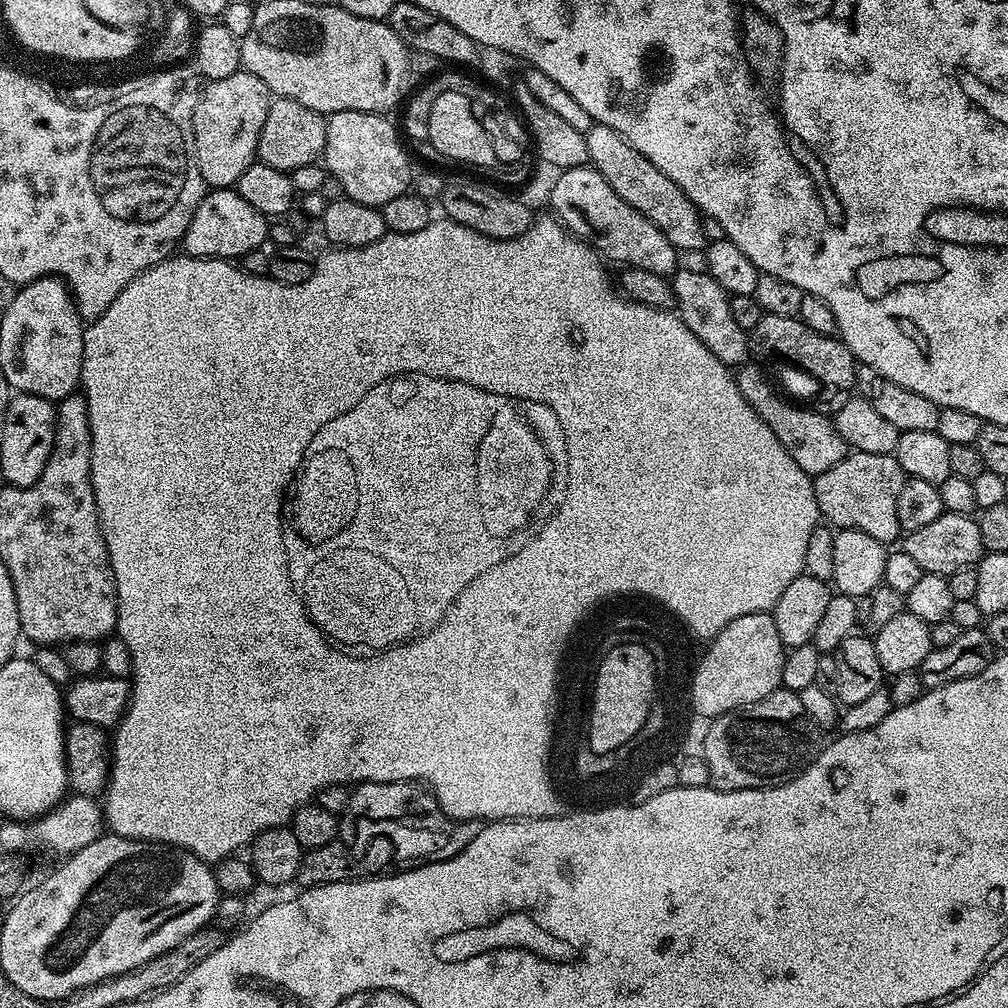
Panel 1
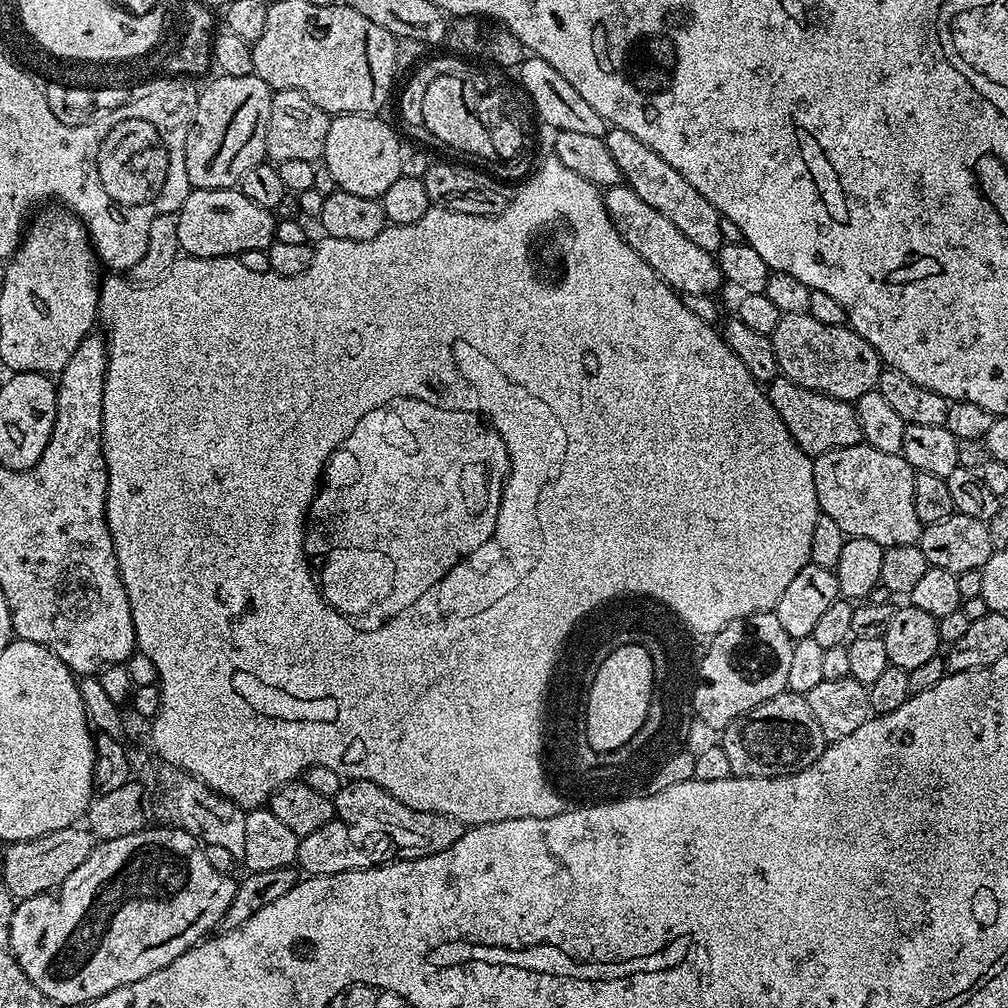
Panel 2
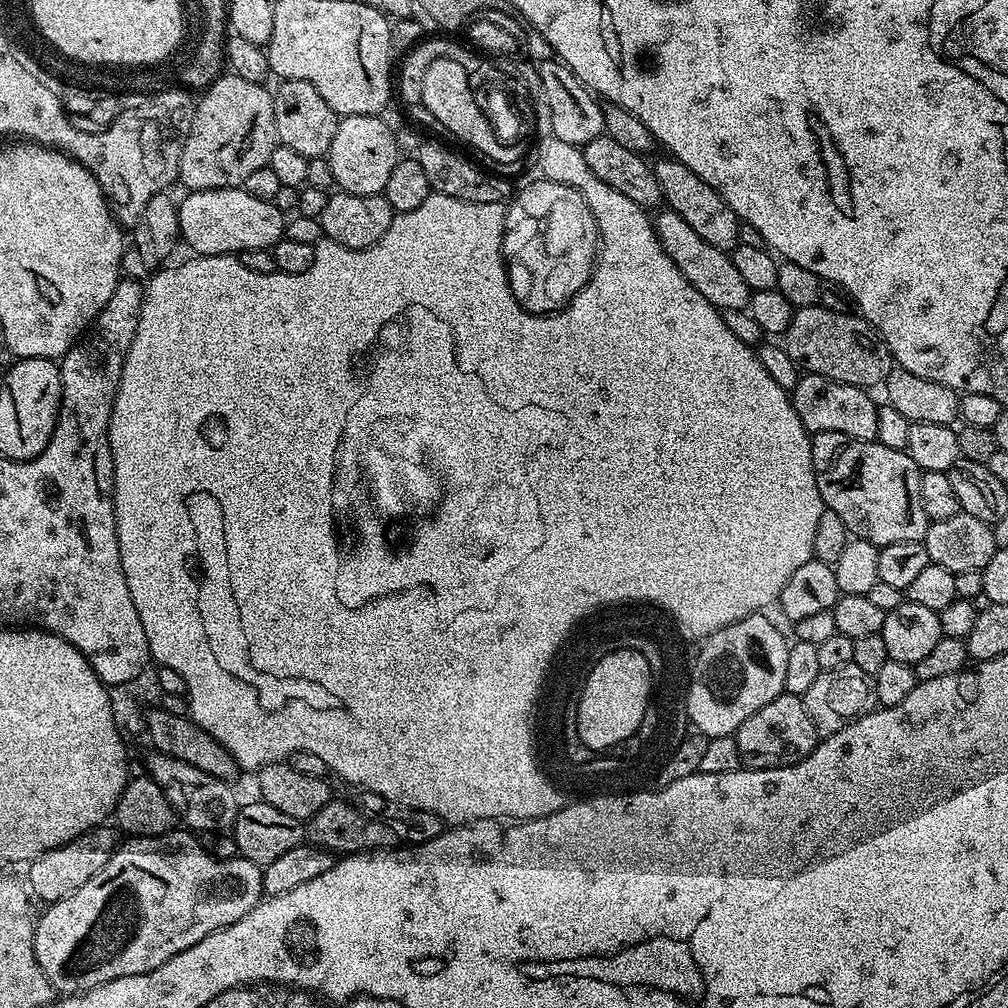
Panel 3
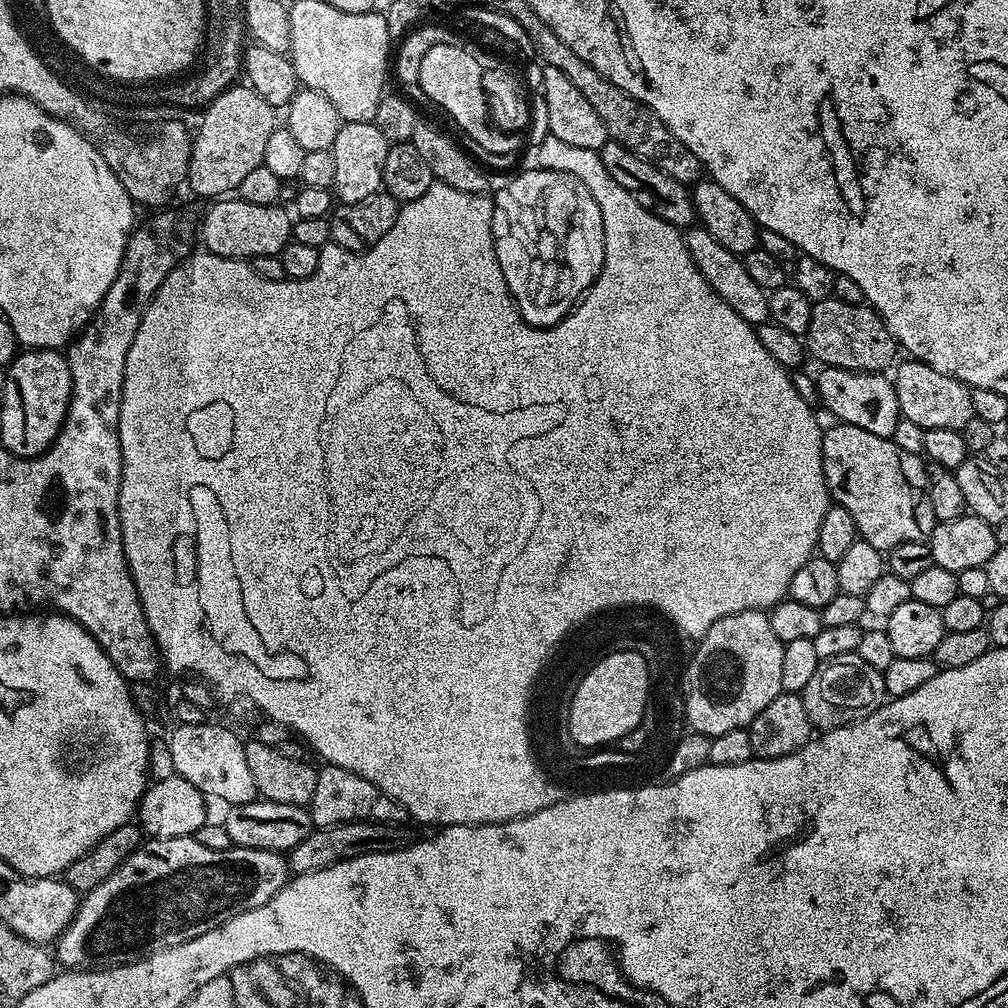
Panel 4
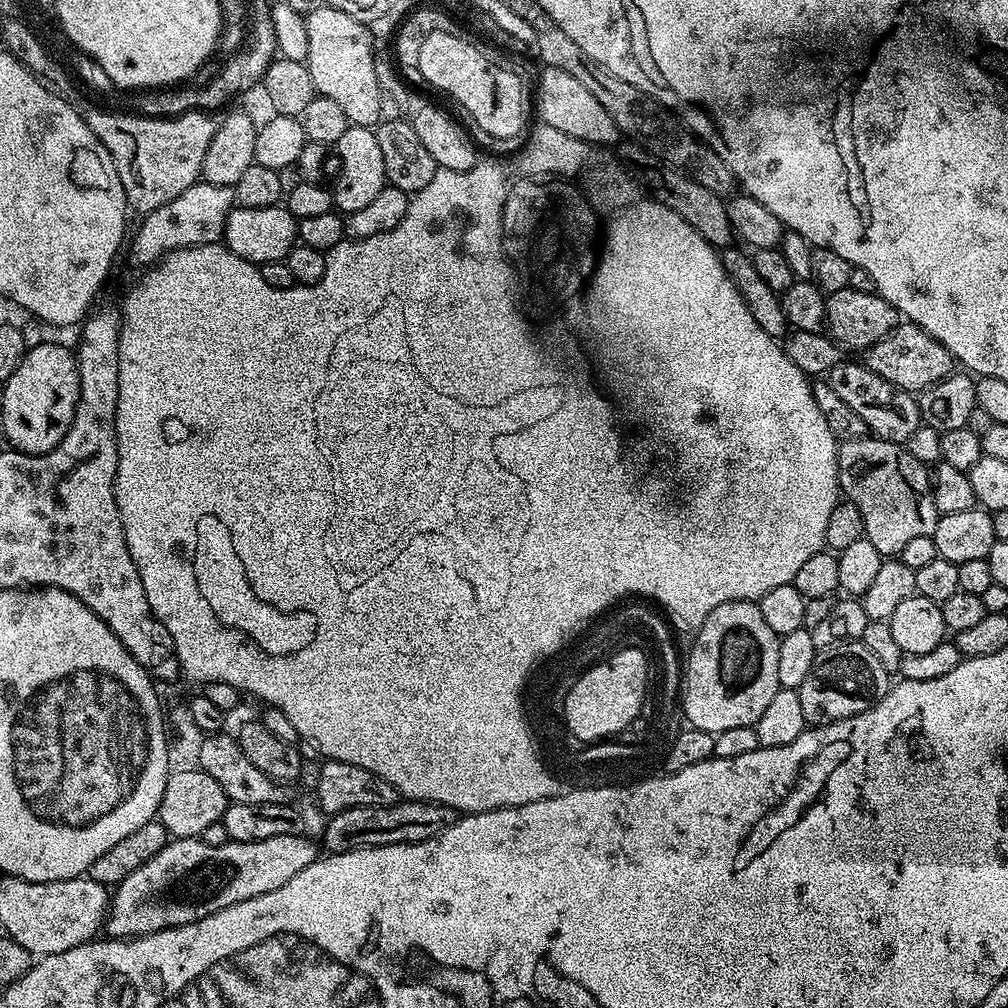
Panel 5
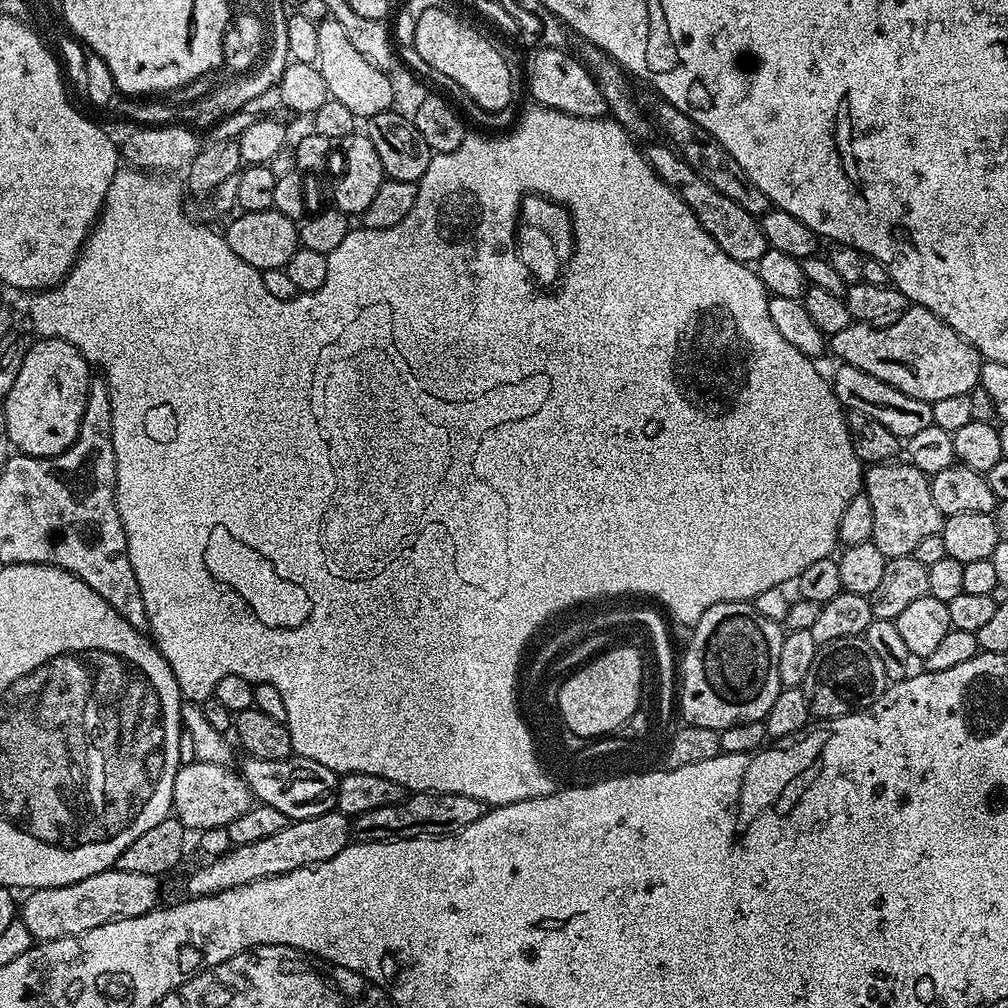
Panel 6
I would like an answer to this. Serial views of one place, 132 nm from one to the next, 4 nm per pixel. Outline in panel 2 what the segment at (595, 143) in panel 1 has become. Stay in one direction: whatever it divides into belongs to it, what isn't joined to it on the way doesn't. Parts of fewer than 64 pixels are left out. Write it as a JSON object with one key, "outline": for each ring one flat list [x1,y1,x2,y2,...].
{"outline":[[609,127,603,138,606,150,610,150,614,162,618,162,623,183,632,188,642,202,666,214,666,218,670,218,670,222,674,222,674,226,678,226,678,230,682,230,690,242,702,246,702,250,713,254,720,251,724,235,718,227,719,210,710,206,710,202,706,202,706,198,702,198,702,194,698,194,698,190,694,190,694,186,690,186,690,182,686,182,686,178,682,178,682,174,678,174,670,162,666,162,666,158,658,158,658,154,654,154,646,142,638,142,634,134,621,128]]}

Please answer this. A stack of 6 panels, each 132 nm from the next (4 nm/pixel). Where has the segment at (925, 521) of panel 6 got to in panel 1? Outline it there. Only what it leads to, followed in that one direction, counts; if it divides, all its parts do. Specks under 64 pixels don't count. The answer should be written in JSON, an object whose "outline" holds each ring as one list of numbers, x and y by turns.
{"outline":[[849,451,838,466,830,466,830,470,815,476,812,485,821,517,829,525,837,529,862,530,862,534,870,534,870,538,878,538,878,542,892,546,902,536,898,522,898,493,902,491,905,479,895,455]]}

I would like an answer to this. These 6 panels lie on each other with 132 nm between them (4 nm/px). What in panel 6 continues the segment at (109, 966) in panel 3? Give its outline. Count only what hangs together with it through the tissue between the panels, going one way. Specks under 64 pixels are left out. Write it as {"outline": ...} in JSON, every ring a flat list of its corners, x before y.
{"outline":[[335,810,318,814,318,818,293,820,285,828,278,830,278,834,270,834,270,838,235,845,229,848,224,856,209,859,204,862,208,864,194,869,188,876,187,895,194,897,218,894,234,886,253,884,254,881,262,878,286,874,290,870,298,870,318,862,326,862,334,858,334,854,347,848,352,839,352,825,349,817]]}

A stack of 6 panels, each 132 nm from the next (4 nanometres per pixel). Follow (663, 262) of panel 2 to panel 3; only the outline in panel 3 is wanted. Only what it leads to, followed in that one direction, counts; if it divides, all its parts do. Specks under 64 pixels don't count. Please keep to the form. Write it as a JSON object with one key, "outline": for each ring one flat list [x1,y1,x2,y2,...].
{"outline":[[660,210,655,213,654,227,656,237,662,242,666,254,682,270,686,282,706,298,714,307,720,309,721,313,726,310,745,310,748,306,748,299,751,298,753,291,746,286,745,280,739,276,738,269,735,268,729,253,718,250,718,246,710,246,706,238,698,238,696,231,691,226,686,226,682,222,681,216,671,210]]}

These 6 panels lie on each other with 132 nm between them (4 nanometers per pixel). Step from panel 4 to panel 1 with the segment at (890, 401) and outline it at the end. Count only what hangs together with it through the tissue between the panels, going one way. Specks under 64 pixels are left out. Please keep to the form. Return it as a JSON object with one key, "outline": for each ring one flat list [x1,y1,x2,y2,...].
{"outline":[[756,362,739,365,735,373,735,380,738,382,738,390,742,390,742,398,746,398,751,412,758,414,770,430,774,430,774,435,778,437,778,442,786,446,786,454,802,466,802,470,807,476,815,477,830,466,838,466,842,458,847,456,850,449,848,443,838,434,836,425,831,415,823,416,820,412,815,412,812,408,799,408,796,404,791,404,774,385,768,381,768,376,759,368]]}

